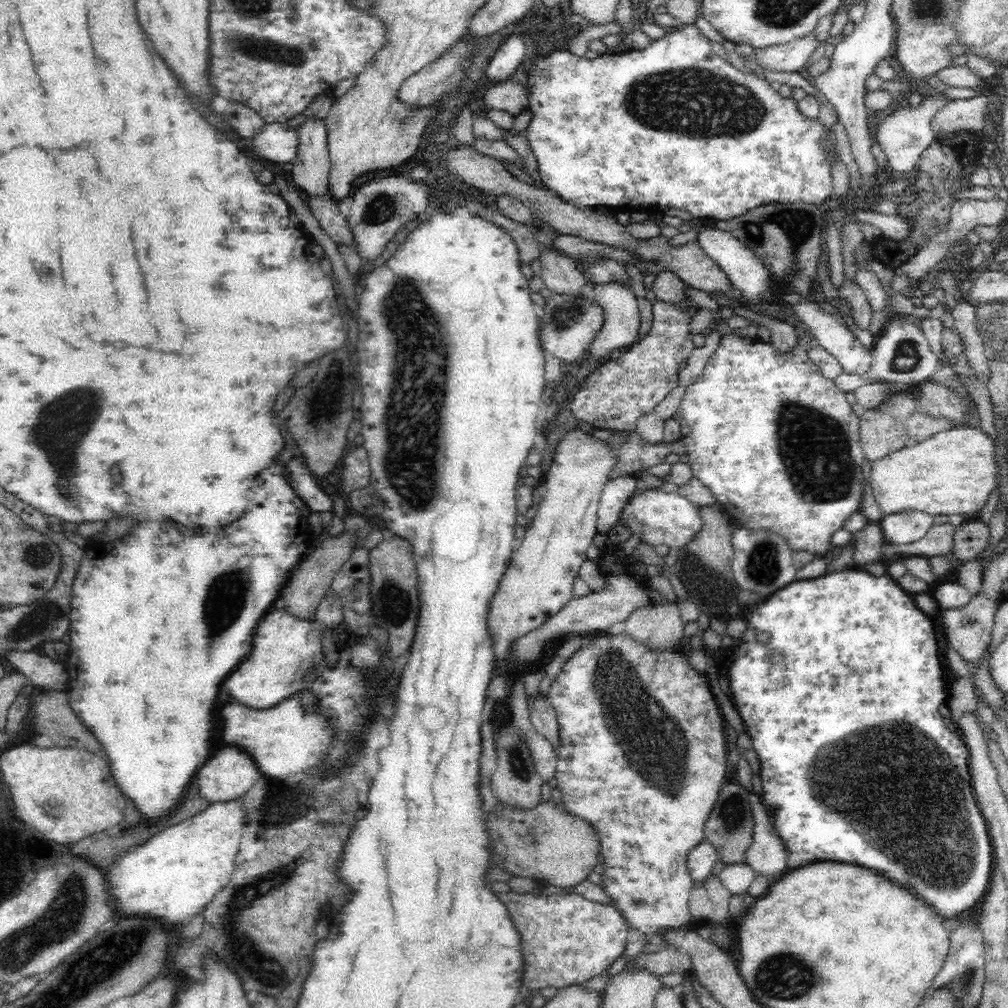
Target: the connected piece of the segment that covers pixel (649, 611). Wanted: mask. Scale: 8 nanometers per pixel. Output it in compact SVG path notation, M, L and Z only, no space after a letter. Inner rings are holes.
M676 602L636 609L624 623L626 634L652 650L679 649L685 625Z

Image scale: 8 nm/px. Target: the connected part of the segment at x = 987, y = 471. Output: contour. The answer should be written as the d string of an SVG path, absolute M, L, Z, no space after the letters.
M960 427L941 431L931 438L911 446L902 447L868 465L867 480L874 489L874 496L884 515L900 510L918 510L932 516L959 514L967 520L976 519L986 506L990 494L998 486L998 461L995 441L979 428Z

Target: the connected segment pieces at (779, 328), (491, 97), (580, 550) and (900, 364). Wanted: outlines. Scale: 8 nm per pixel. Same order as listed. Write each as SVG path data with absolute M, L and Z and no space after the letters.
M733 307L732 314L743 317L749 322L759 323L761 326L766 326L771 330L771 344L777 352L790 352L794 350L798 342L798 331L780 320L768 317L763 313L758 313L755 310L747 309L744 307Z
M499 82L488 88L482 98L484 108L513 115L528 111L528 91L522 82Z
M582 429L568 430L558 442L552 456L552 463L542 475L542 499L538 504L534 520L525 530L524 544L512 554L508 568L497 587L497 593L489 603L488 627L490 638L496 640L517 640L528 632L540 628L551 616L558 614L572 599L572 584L579 576L582 563L587 559L588 547L597 534L597 510L602 491L610 480L609 473L616 466L617 457L608 444L586 434Z
M904 314L893 315L874 342L870 349L872 355L871 367L863 377L862 375L848 375L842 372L834 378L833 381L840 390L845 393L854 391L859 386L867 385L870 382L886 382L910 387L913 384L929 380L932 372L936 370L936 355L928 346L928 341L920 327L906 321L904 316Z

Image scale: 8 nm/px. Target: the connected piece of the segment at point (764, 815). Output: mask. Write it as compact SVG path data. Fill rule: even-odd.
M738 762L736 776L738 776L738 785L748 791L748 805L750 805L752 822L754 823L752 844L750 844L744 854L744 863L748 864L757 875L766 874L766 876L773 876L773 878L777 880L789 871L787 868L788 851L786 850L783 840L779 837L777 831L774 830L772 819L761 801L761 795L754 791L752 783L754 774L750 764L748 762Z

